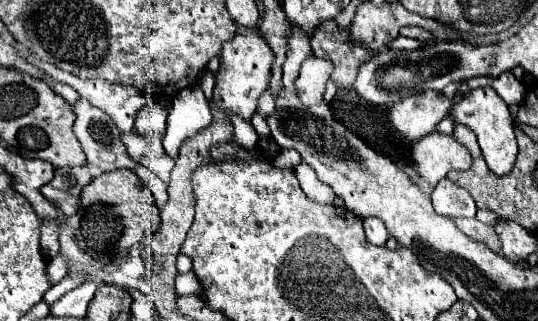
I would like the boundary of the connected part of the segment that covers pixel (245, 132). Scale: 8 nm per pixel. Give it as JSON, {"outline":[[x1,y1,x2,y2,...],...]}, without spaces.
{"outline":[[233,115,231,117,231,123,234,127,234,141,248,150,254,149,258,143,258,136,251,122,244,121,244,119]]}

